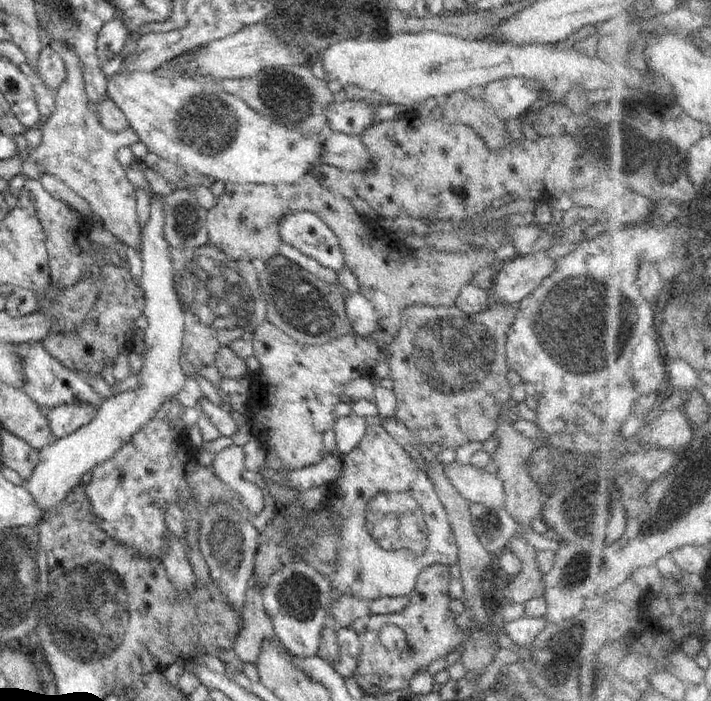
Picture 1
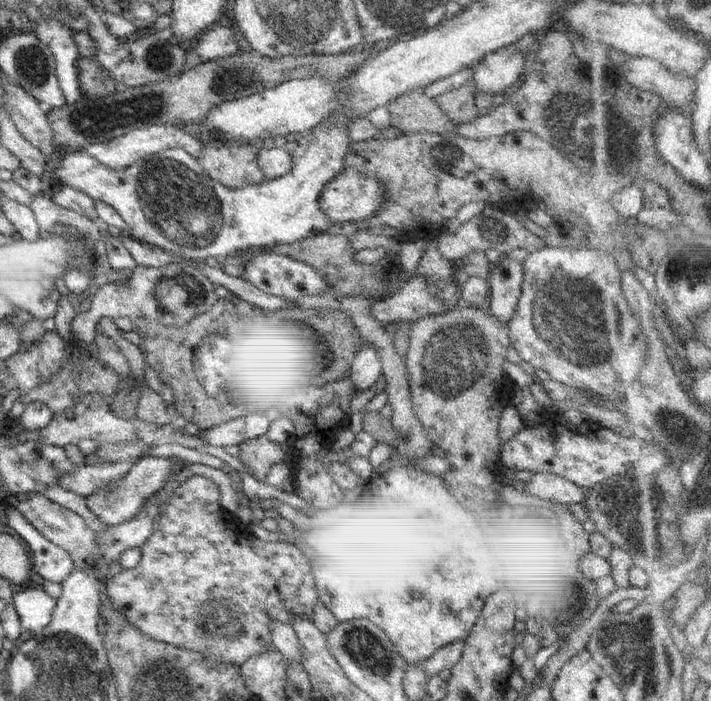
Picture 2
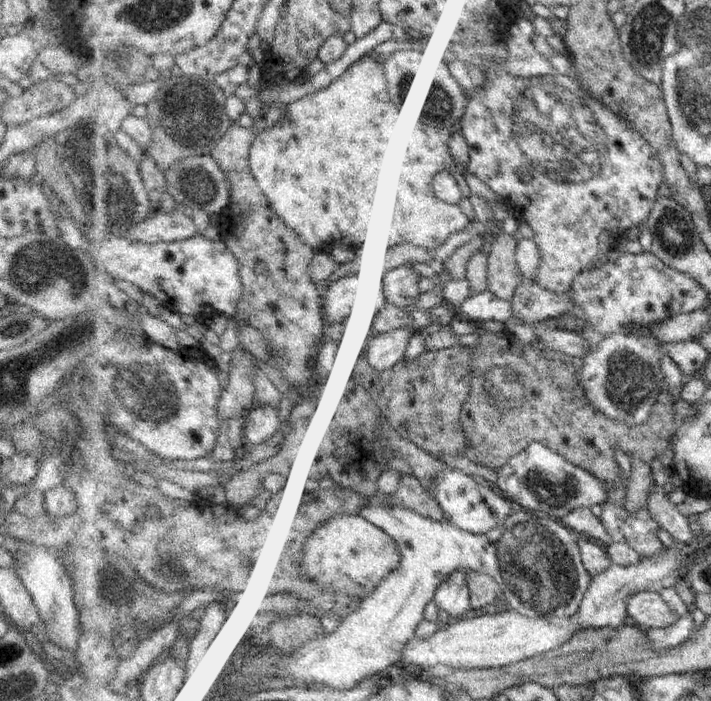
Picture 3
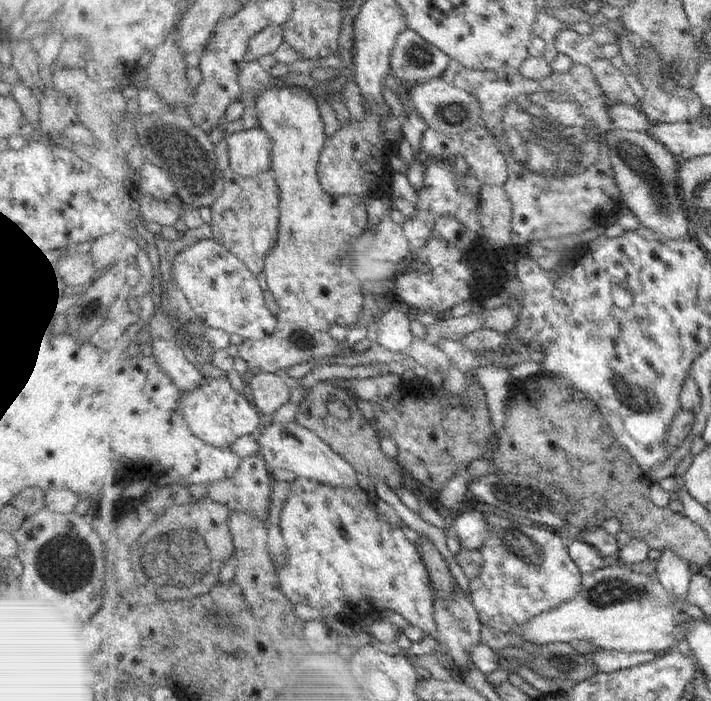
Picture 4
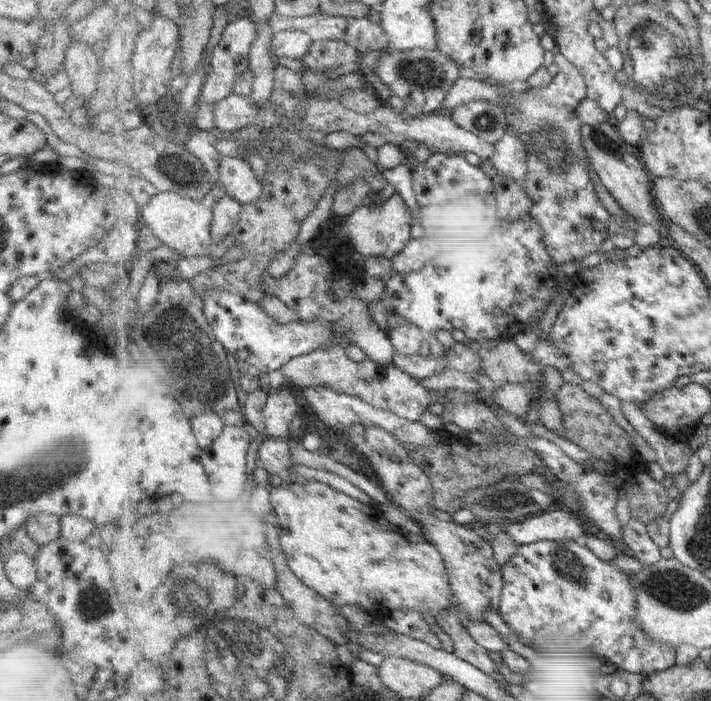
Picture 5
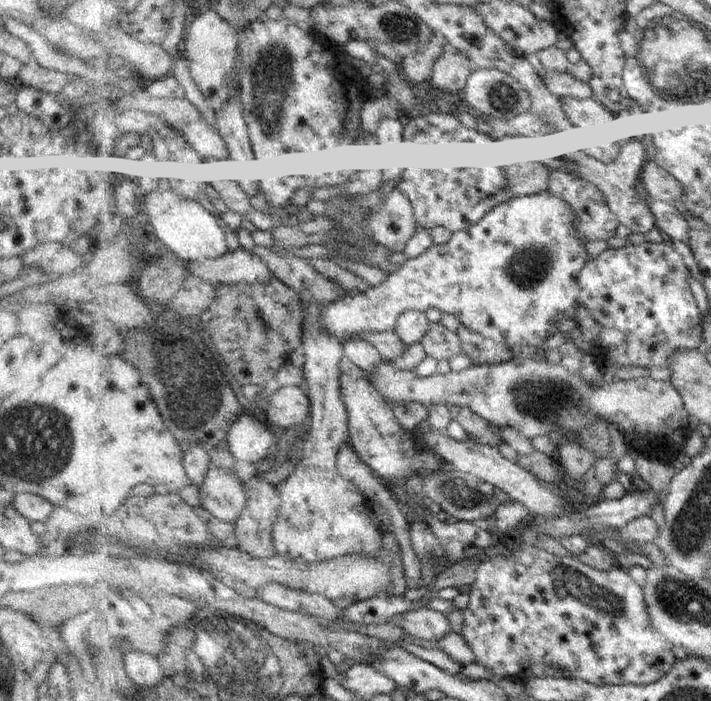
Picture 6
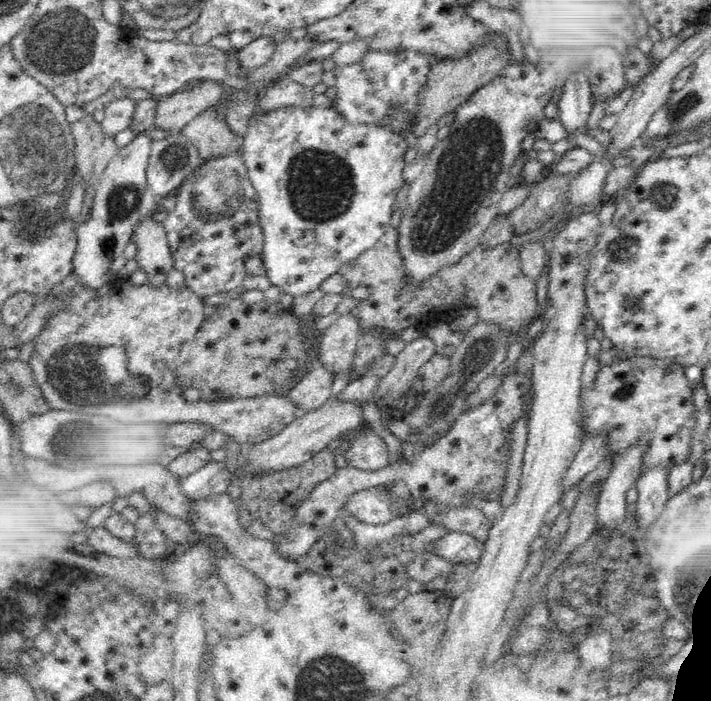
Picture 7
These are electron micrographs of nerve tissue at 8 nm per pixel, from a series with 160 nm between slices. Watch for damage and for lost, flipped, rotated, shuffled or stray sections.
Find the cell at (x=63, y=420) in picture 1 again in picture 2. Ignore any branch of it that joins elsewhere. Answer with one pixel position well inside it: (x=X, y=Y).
(x=117, y=506)

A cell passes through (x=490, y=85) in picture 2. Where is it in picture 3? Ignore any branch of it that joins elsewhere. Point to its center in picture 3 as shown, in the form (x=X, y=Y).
(x=163, y=685)

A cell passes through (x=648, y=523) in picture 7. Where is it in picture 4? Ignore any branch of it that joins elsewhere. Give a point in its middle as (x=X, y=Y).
(x=389, y=682)

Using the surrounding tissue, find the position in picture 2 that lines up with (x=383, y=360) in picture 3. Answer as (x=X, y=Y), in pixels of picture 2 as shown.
(x=356, y=375)

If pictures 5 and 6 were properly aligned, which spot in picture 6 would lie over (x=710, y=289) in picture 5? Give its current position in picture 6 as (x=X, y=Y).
(x=706, y=278)

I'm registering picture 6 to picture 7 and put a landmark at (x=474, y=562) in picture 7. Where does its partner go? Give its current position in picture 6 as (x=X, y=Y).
(x=216, y=538)

